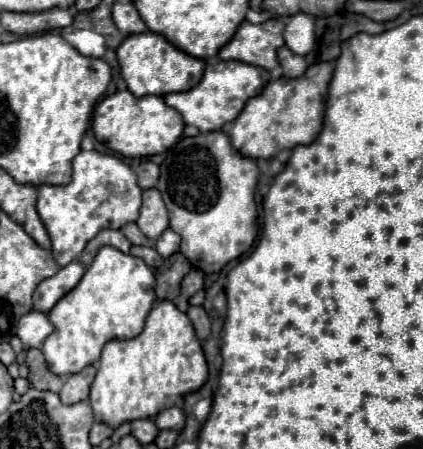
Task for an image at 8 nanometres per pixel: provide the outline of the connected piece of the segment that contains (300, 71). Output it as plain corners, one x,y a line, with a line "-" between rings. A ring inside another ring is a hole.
280,48
278,52
278,62
280,62
280,68
282,68
282,76
284,78
300,78
304,76
306,72
306,60
298,54
294,54
290,48

